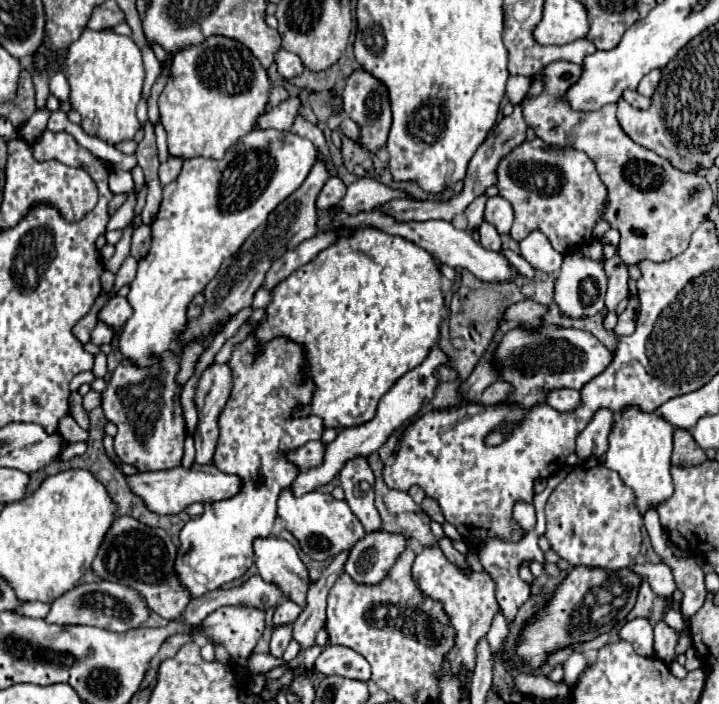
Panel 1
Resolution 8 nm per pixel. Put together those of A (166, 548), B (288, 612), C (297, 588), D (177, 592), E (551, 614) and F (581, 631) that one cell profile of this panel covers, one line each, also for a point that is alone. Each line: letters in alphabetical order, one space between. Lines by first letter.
A D
B
C
E F

